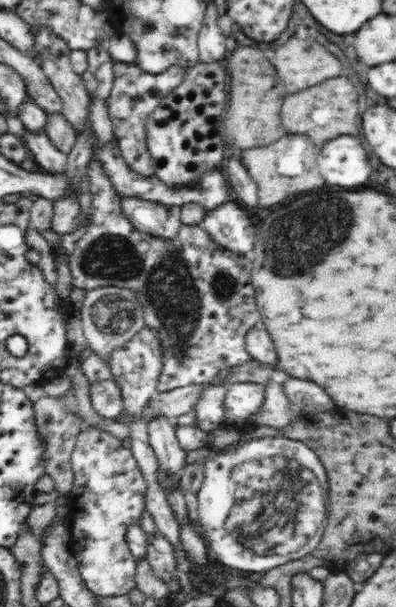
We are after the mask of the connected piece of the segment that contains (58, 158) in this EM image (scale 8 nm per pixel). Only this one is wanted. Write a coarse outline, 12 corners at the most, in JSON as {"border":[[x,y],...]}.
{"border":[[26,131],[22,140],[31,157],[52,174],[64,174],[67,155],[47,134]]}

